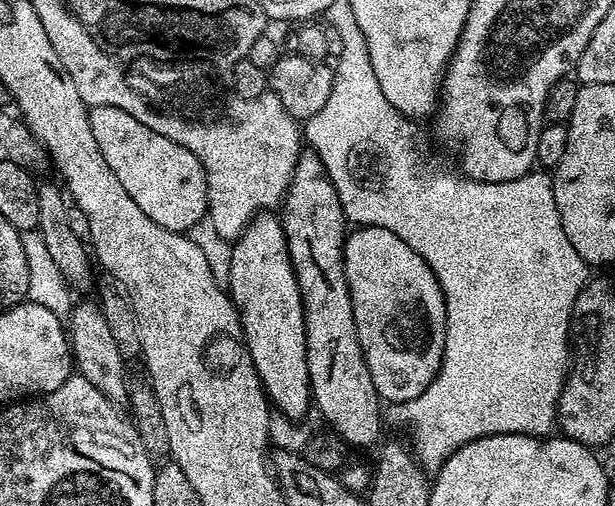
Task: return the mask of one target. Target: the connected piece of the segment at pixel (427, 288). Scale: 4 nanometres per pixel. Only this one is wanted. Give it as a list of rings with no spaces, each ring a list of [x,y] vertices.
[[[361,225],[348,232],[343,245],[343,266],[357,323],[357,339],[361,339],[373,387],[377,387],[380,398],[387,403],[417,399],[438,375],[445,351],[445,295],[441,283],[437,283],[437,275],[433,275],[429,263],[405,239],[397,239],[393,231],[376,225]]]

